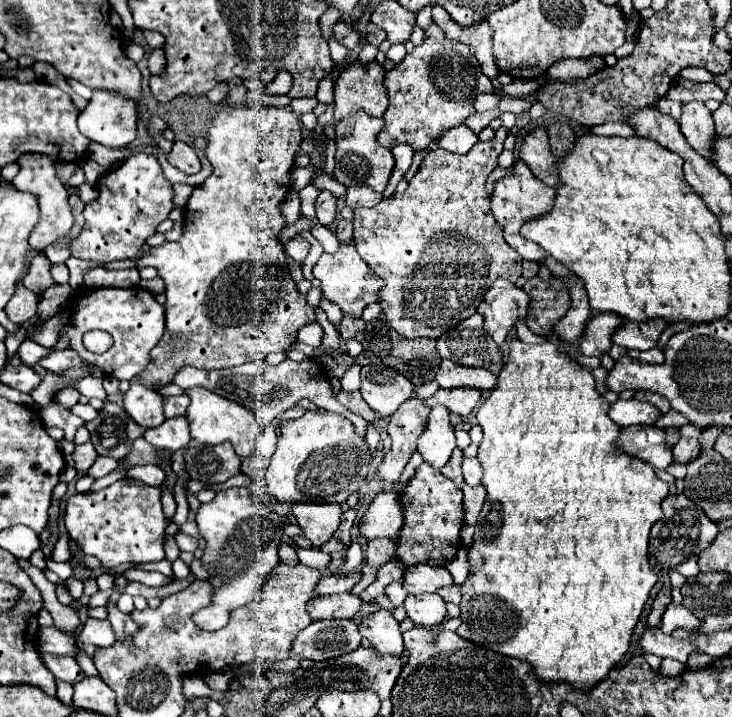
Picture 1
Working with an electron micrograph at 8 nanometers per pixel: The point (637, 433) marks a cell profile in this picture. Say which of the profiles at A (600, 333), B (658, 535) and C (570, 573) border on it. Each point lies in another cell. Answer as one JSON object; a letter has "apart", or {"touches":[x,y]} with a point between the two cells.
{"A":"apart","B":"apart","C":{"touches":[629,454]}}

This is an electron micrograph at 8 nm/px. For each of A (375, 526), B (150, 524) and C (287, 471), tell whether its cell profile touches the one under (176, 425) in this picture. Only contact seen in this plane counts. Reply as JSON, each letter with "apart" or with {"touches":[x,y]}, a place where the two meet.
{"A":"apart","B":"apart","C":"apart"}

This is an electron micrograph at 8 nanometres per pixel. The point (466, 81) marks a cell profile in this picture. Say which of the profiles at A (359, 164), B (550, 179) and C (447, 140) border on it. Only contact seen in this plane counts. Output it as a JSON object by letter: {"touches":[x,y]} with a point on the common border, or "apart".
{"A":{"touches":[378,134]},"B":"apart","C":{"touches":[449,129]}}

